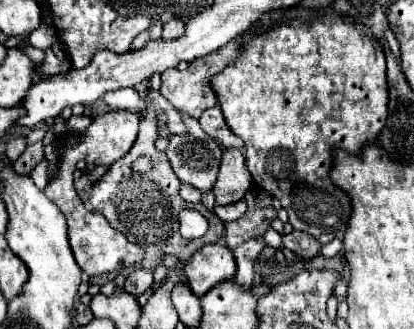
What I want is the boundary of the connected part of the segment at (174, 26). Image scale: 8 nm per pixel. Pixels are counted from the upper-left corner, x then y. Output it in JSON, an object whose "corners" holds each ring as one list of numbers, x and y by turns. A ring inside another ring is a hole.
{"corners":[[170,20,164,24,164,32,162,32,162,38,164,40,178,40,186,30,186,24,182,20]]}

